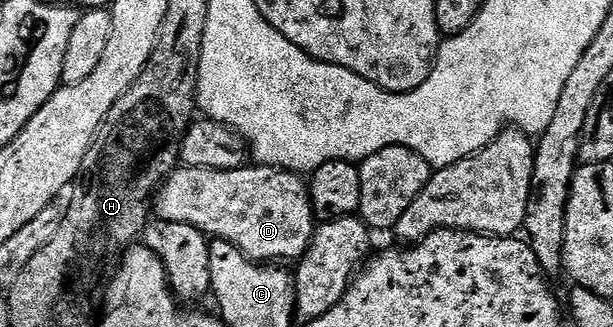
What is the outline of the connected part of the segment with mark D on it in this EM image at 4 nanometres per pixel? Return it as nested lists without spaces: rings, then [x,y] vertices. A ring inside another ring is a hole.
[[[246,166],[226,172],[178,167],[177,171],[172,172],[169,179],[161,185],[155,197],[155,216],[165,224],[183,222],[195,226],[210,238],[231,242],[244,256],[258,262],[300,260],[301,255],[308,250],[315,231],[313,203],[309,197],[308,183],[296,172],[264,166]]]

